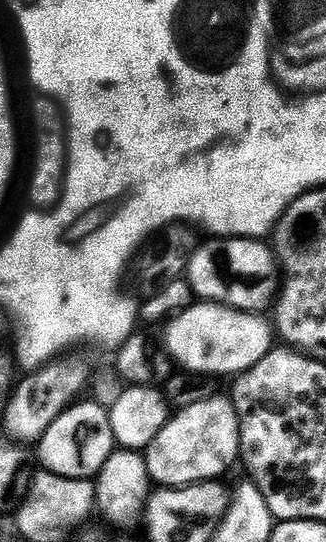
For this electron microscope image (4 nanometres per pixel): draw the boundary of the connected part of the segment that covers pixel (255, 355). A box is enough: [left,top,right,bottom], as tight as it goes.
[163,300,273,380]

